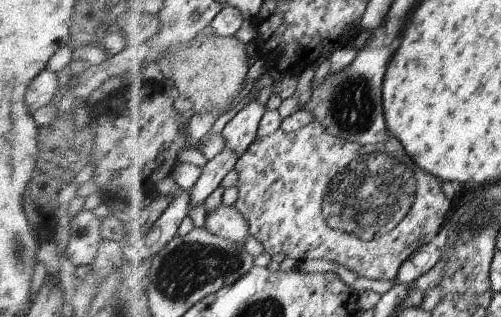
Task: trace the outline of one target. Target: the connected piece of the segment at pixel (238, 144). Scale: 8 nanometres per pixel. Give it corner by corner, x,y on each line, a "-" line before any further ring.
257,99
243,108
223,130
228,148
244,156
258,140
260,125
267,112
267,106
261,105

